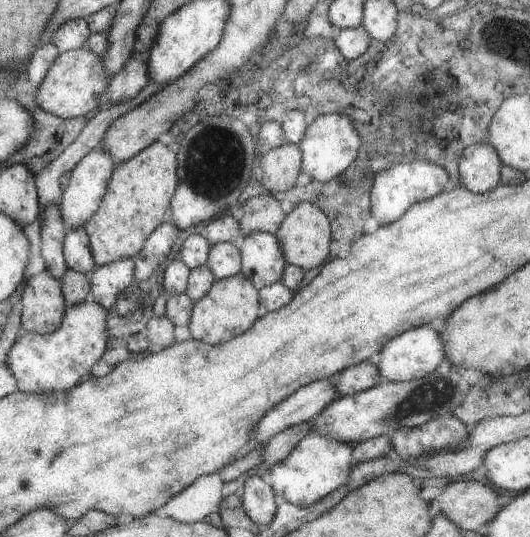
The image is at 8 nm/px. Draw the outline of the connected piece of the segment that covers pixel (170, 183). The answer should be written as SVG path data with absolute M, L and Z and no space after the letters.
M158 141L112 170L98 208L83 224L96 267L133 258L140 252L150 233L166 220L168 205L177 184L175 153Z

